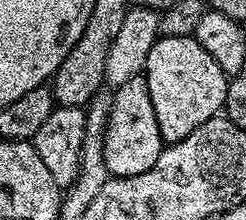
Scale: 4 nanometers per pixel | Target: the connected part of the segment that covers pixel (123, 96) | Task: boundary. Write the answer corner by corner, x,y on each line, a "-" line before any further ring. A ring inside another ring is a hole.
143,74
126,78
115,85
116,93
111,93
112,105
108,111
108,121
104,131
102,158
109,177
146,174
154,162
158,162
160,151
166,147
158,130
158,118
154,115
154,102
150,102
150,86

